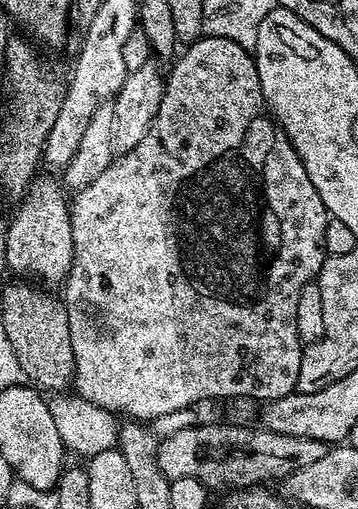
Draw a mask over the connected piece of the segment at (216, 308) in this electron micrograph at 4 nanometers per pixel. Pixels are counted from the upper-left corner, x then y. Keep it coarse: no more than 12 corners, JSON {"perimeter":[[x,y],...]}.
{"perimeter":[[197,38],[71,195],[74,390],[293,393],[327,208]]}

